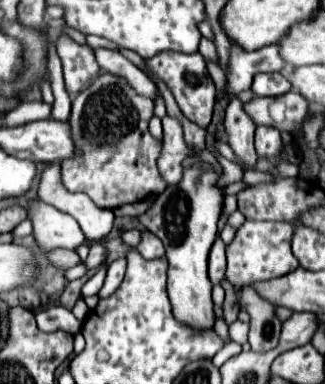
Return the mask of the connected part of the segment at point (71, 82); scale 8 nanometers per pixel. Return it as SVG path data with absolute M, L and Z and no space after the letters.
M64 32L62 38L58 38L56 48L64 66L64 82L68 94L82 92L82 88L86 88L100 74L100 66L94 58L94 50L88 44L74 42Z

